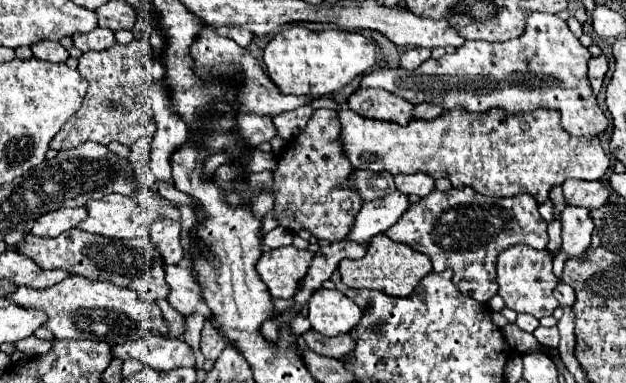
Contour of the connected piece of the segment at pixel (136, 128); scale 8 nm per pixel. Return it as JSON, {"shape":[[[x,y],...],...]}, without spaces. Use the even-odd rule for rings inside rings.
{"shape":[[[133,39],[129,45],[115,43],[113,47],[101,51],[101,53],[97,53],[97,51],[83,53],[79,57],[79,73],[89,83],[87,95],[85,95],[85,99],[81,103],[81,109],[63,125],[63,129],[53,137],[49,147],[55,149],[55,151],[61,151],[61,149],[77,147],[77,145],[81,145],[85,141],[95,141],[95,143],[101,143],[101,145],[109,145],[111,141],[119,141],[119,143],[129,147],[139,137],[153,135],[155,133],[155,119],[151,117],[151,107],[147,103],[147,95],[141,89],[143,83],[151,83],[153,81],[153,75],[151,75],[153,63],[155,63],[155,59],[153,59],[153,51],[151,51],[151,45],[149,45],[149,39]]]}

